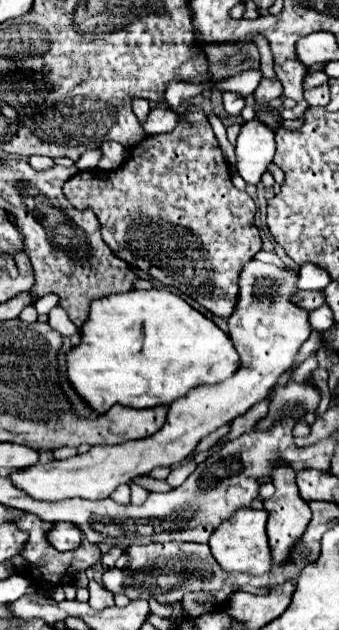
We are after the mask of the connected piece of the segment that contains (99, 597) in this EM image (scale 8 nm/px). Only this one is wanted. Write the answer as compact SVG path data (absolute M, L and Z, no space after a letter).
M90 581L88 591L90 591L90 601L88 601L88 603L90 603L94 609L106 609L106 607L112 607L112 605L114 605L114 595L108 593L100 583Z

